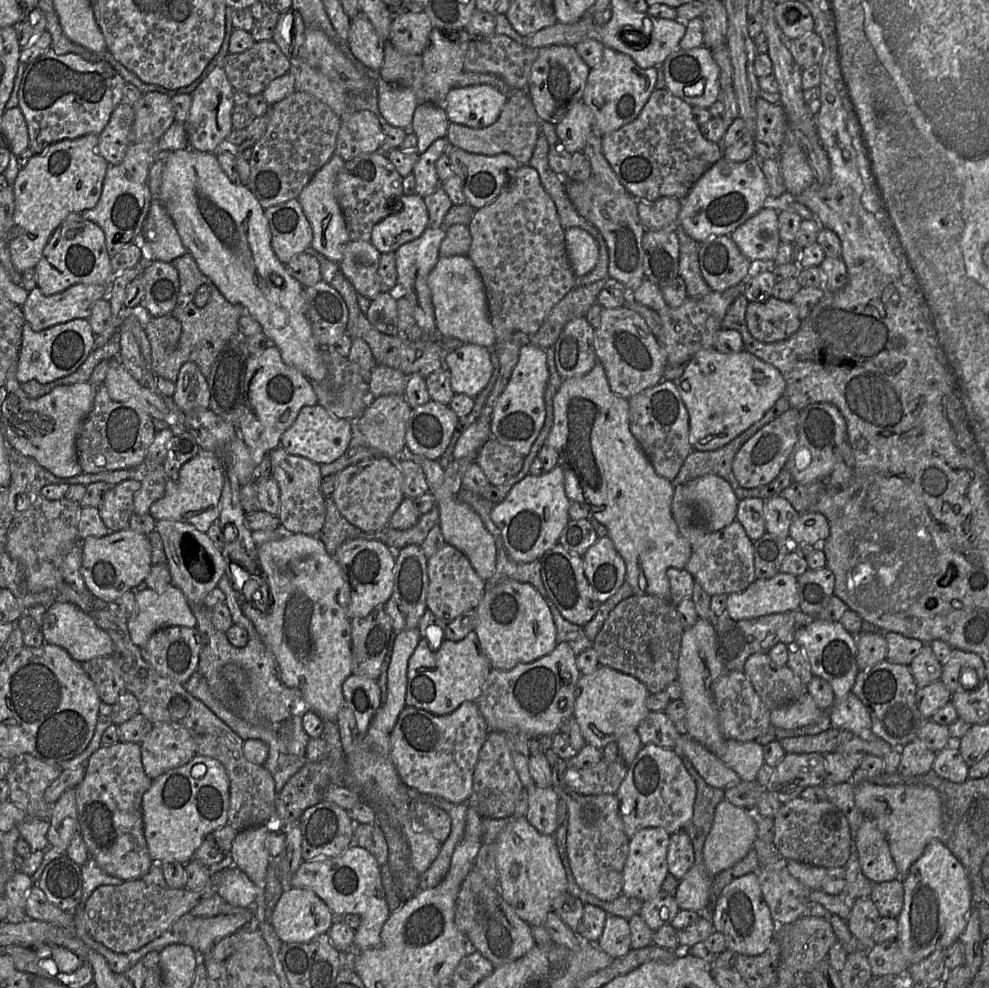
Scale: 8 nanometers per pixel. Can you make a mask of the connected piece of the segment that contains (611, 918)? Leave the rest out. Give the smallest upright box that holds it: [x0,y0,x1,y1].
[597,915,631,959]

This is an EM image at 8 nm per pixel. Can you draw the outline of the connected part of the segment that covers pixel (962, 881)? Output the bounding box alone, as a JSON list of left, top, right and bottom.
[897,840,972,965]

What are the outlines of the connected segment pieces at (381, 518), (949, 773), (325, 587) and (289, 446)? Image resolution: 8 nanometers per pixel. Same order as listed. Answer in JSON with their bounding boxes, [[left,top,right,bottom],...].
[[330,456,405,534],[932,739,969,783],[241,533,353,721],[280,404,357,464]]

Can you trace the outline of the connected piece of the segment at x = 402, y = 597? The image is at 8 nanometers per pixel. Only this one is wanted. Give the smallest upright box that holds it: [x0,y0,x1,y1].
[384,545,428,634]

